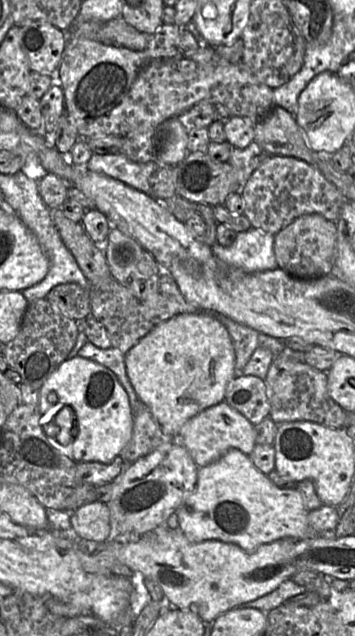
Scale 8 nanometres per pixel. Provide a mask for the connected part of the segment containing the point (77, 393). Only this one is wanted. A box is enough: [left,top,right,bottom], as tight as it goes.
[37,356,134,464]

